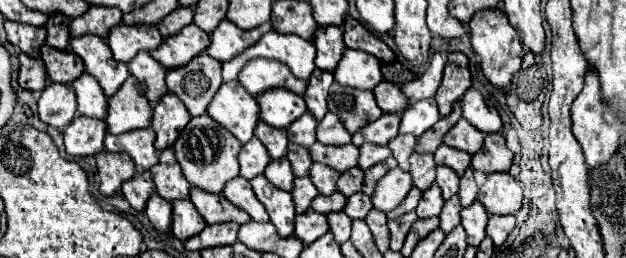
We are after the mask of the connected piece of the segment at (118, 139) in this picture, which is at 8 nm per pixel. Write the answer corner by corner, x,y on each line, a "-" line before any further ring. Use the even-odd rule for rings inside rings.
152,128
132,130
126,134
118,134
118,136
108,132
104,146
110,152
130,154
138,174
142,174
144,170
150,170
158,162
158,150
154,148
154,130

